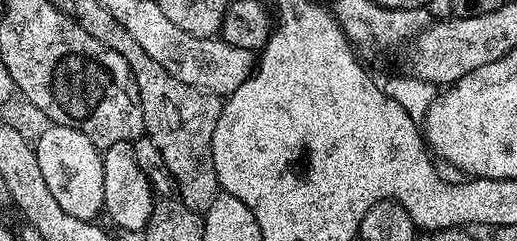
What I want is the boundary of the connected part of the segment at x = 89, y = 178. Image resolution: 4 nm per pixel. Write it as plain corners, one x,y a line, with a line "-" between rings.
51,124
34,141
37,162
41,166
41,175
45,177
45,186
49,194
65,214
73,214
73,218
94,221
95,215
103,212
105,198
105,174
100,149
95,147
81,130

